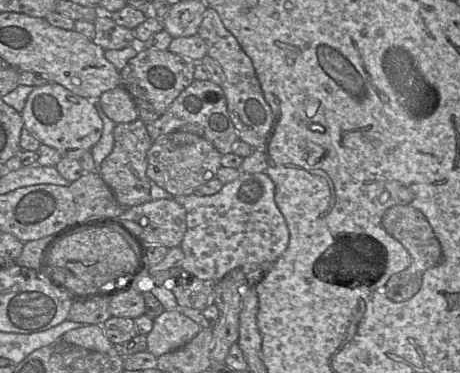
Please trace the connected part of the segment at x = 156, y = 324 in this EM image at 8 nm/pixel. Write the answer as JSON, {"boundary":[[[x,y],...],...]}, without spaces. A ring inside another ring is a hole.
{"boundary":[[[165,310],[153,321],[152,330],[146,335],[147,351],[155,357],[174,351],[192,340],[202,329],[196,322],[183,315],[179,310]]]}

